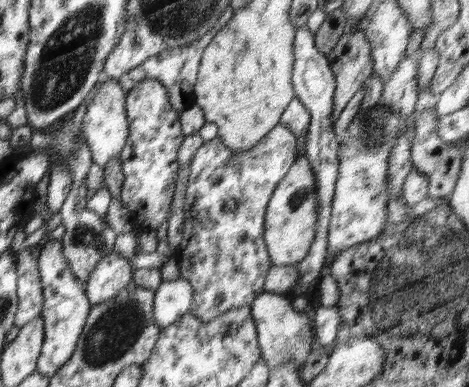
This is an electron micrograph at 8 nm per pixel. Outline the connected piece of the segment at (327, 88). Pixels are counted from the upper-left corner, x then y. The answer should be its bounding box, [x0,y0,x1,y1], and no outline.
[292,27,339,294]

